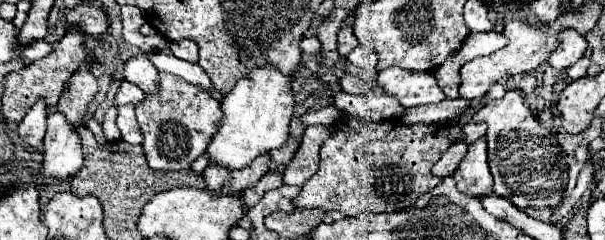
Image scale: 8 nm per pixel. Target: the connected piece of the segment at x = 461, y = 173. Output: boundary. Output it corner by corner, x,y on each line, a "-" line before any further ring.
484,136
470,144
466,158
454,172
454,180
460,192
470,196
492,194
492,174
486,162
486,140

